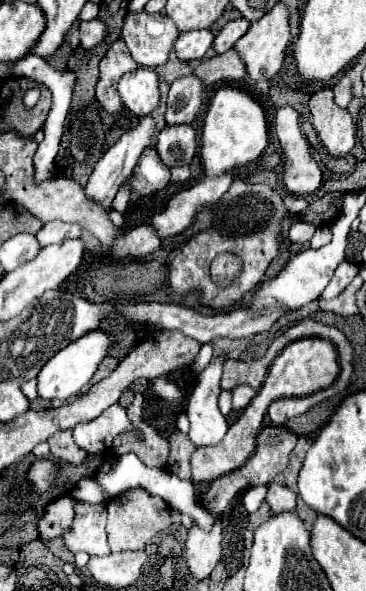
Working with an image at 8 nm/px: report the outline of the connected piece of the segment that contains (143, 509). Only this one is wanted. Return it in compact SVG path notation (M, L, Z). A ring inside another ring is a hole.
M131 490L120 498L114 498L108 504L106 531L110 550L112 552L145 550L146 545L152 542L158 532L167 531L171 524L171 508L166 508L164 500L160 500L159 496L146 494L145 490Z

